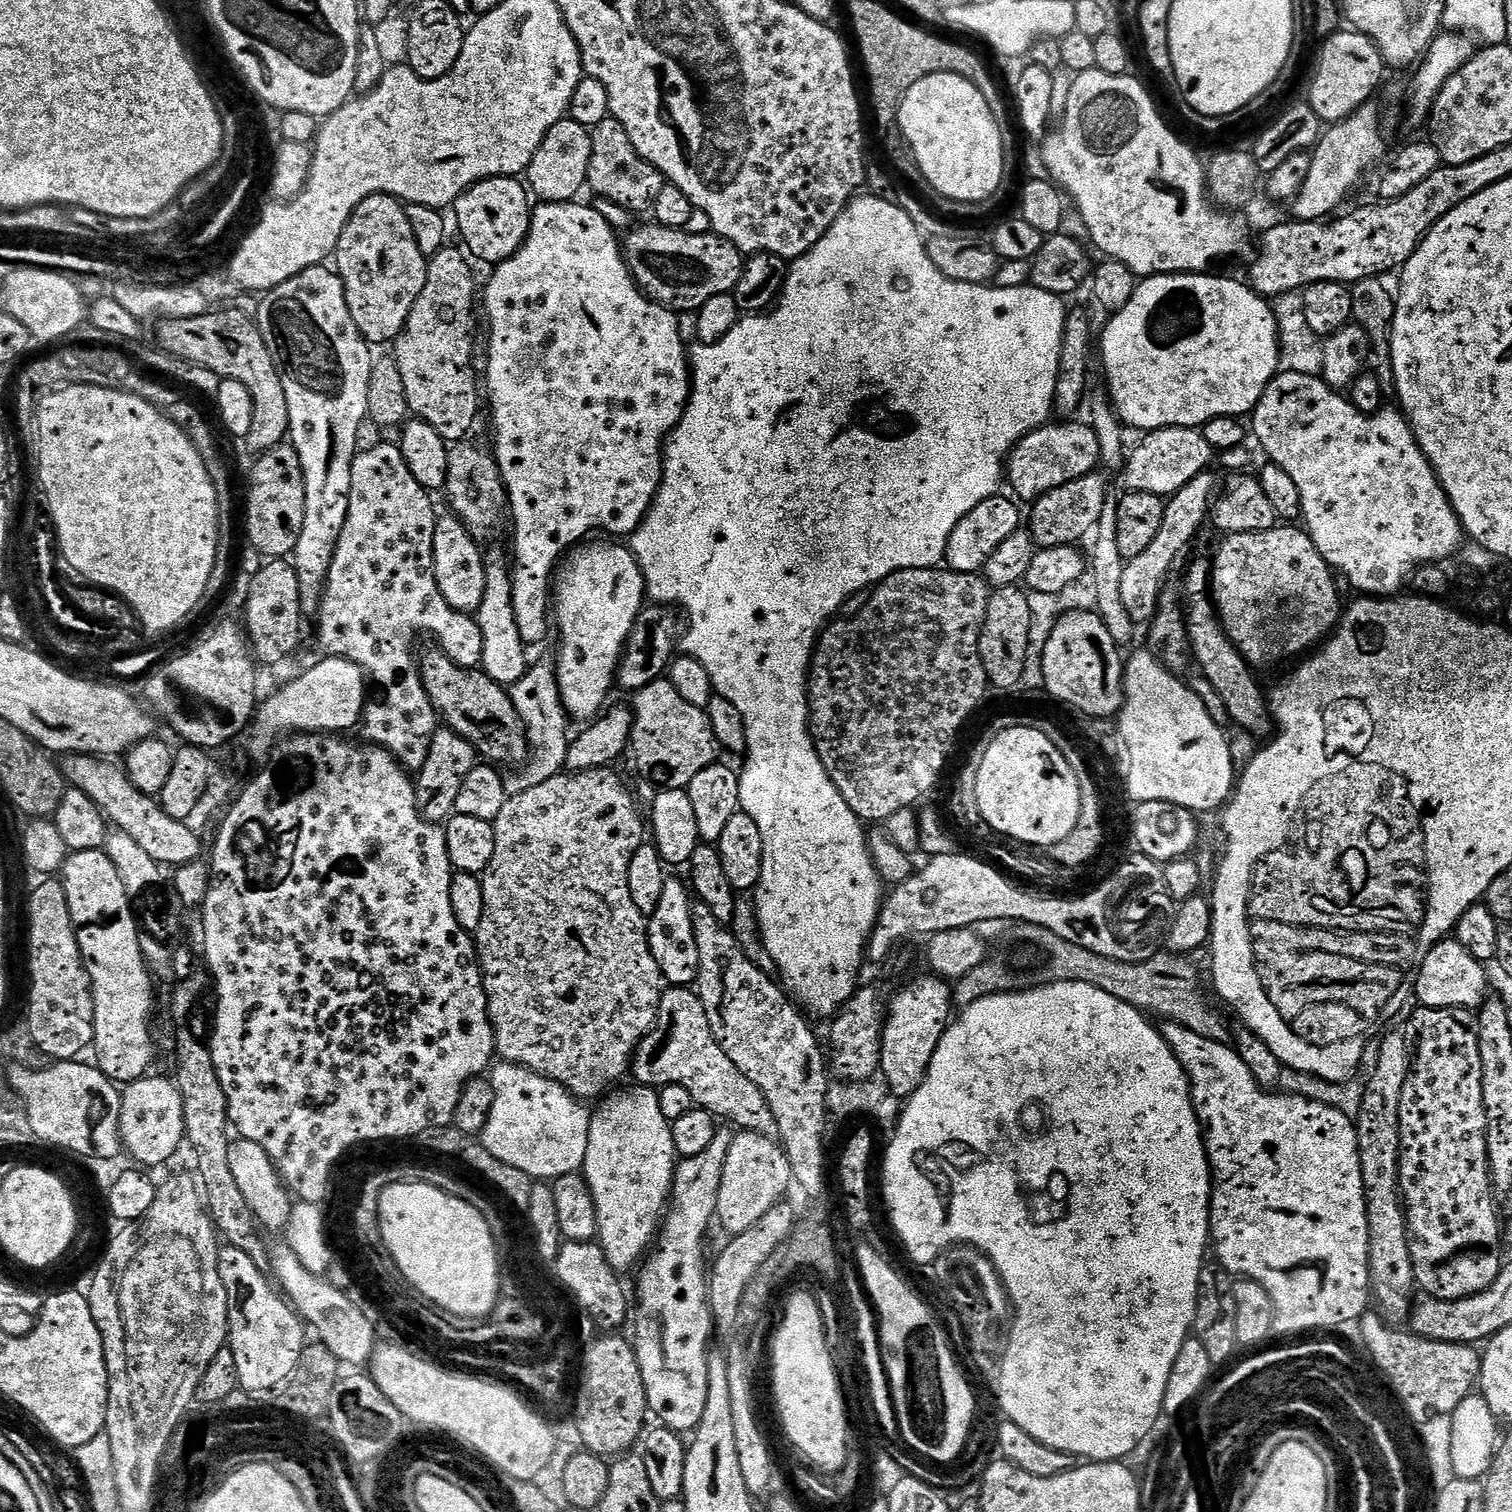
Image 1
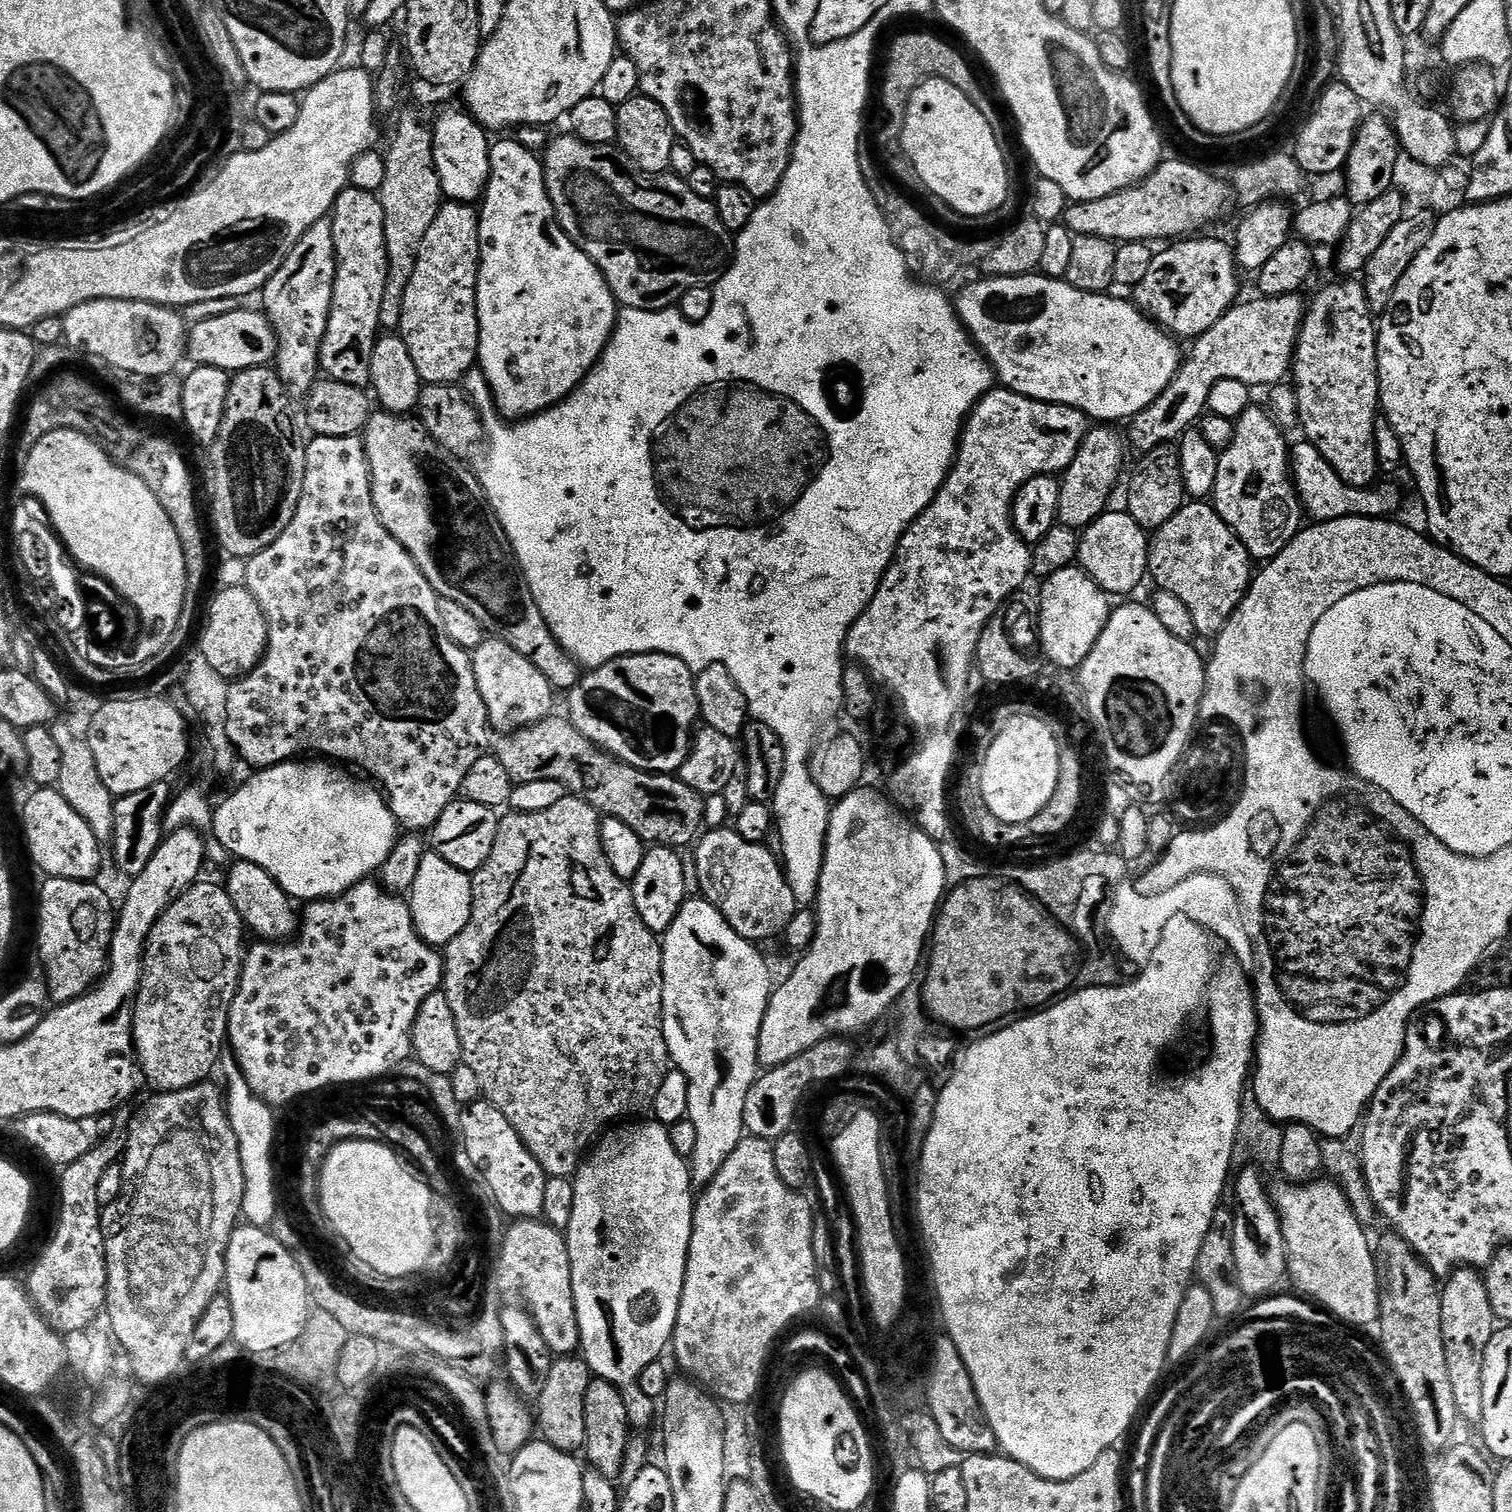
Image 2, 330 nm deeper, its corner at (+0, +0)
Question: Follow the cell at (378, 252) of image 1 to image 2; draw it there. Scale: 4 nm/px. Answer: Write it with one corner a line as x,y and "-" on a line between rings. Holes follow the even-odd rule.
349,186
343,188
338,194
336,205
333,206
330,213
330,219
334,234
334,250
336,251
336,281
326,324
326,334
320,347
320,371
329,380
337,380
348,383
350,386
364,388
372,383
370,366
374,358
374,346
382,332
380,327
382,294
386,294
386,278
388,277
386,218
377,193

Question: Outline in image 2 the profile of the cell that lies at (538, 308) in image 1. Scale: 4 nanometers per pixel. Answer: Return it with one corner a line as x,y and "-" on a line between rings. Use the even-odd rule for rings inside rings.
516,138
500,140
497,144
495,141
489,147
488,153
490,154
490,178
488,179
488,189
484,191
482,203
478,208
480,214
480,273
476,287
478,326
480,327
478,368
484,373
488,388
492,391
492,399
496,402
497,412
501,413
509,422
519,422
530,416
536,416
540,412
548,411
549,408
566,400
575,388
580,387
580,383
588,377
593,366
600,361
600,355
604,353
604,348
612,338
612,331
616,329
618,305
606,278
600,273
600,267
585,254
580,245
572,241
562,230
552,205
552,199
548,196
541,157
537,153
531,152
530,149
524,148

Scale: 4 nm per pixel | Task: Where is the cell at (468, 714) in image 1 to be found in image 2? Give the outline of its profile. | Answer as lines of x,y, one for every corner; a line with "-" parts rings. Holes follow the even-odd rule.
550,714
537,724
529,728
520,728
517,732
505,735
504,740
497,748
494,755
506,766
506,774
516,784
526,782
542,782
553,780
562,782
562,786
571,795
579,796
590,806
594,806
601,817
621,820
638,834
638,838
644,840
645,845
657,848
674,848
684,850
684,847
695,845
698,837
705,831
704,826
704,801
705,797
694,786
686,786
686,782
680,780
679,775
667,772
644,772
640,768
630,766
626,762
617,760
615,756
604,752
596,744
591,744
571,720
563,715

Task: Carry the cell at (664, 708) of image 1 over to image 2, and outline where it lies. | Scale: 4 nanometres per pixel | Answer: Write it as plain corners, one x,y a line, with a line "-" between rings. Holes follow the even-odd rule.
643,652
637,656
616,656
602,666
585,671
578,686
567,693
567,719
602,751
644,772
679,773
694,743
700,707
696,697
696,678
692,669
676,656

